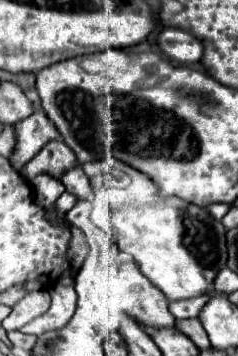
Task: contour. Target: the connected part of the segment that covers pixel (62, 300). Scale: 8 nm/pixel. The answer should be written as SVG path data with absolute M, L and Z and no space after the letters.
M55 284L51 290L53 294L53 302L49 306L49 310L31 320L31 324L23 326L21 330L25 334L45 334L47 330L57 330L57 328L63 328L63 324L67 324L75 312L75 306L77 306L77 292L75 288L63 288L63 284Z

